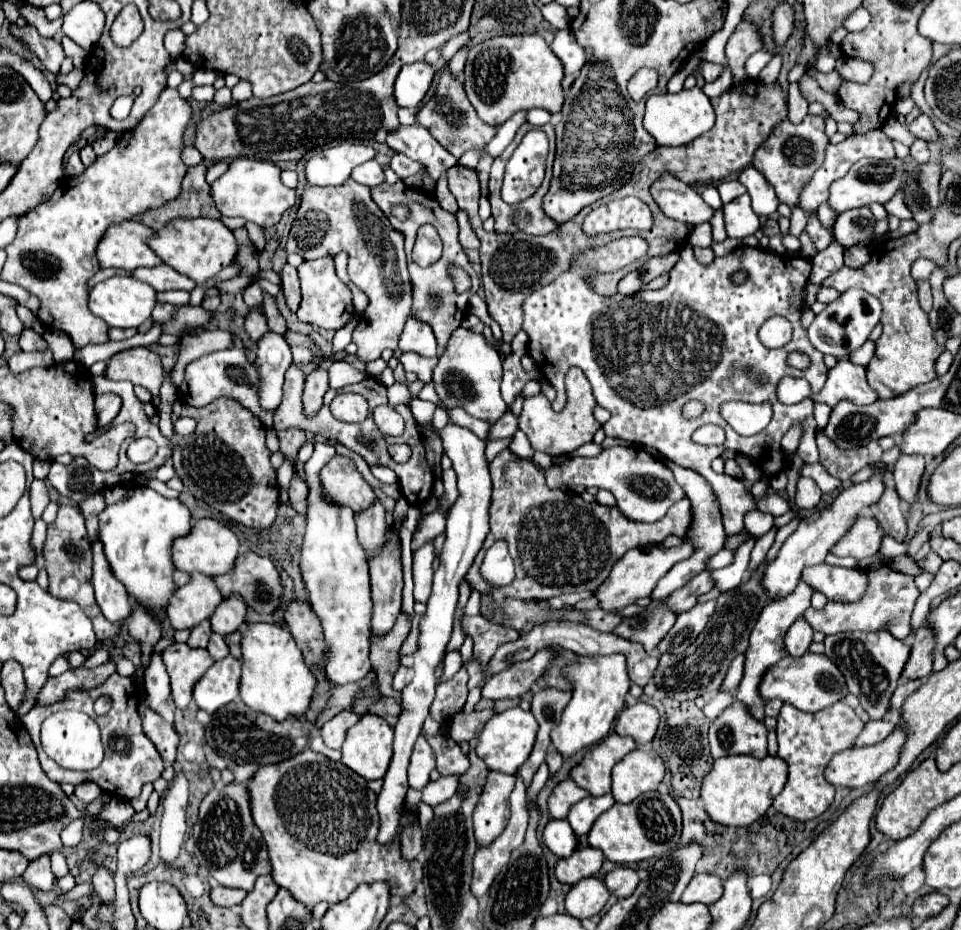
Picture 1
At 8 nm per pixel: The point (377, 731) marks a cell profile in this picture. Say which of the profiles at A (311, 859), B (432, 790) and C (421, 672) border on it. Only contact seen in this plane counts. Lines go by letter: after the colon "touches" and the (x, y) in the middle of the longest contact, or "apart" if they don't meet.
A: touches (353, 771)
B: apart
C: touches (392, 753)

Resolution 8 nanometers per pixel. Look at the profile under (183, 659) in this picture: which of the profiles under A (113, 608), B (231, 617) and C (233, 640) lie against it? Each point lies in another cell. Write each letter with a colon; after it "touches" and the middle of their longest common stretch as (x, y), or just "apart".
A: apart
B: apart
C: apart

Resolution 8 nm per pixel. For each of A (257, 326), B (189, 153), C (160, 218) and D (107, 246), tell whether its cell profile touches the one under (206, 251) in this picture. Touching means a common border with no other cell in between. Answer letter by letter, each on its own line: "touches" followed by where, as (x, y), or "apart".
A: apart
B: apart
C: touches (187, 217)
D: touches (151, 248)

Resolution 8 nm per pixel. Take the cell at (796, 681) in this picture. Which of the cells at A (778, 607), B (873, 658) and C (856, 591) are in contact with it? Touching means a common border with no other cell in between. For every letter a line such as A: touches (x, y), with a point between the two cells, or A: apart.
A: touches (764, 674)
B: touches (839, 670)
C: apart

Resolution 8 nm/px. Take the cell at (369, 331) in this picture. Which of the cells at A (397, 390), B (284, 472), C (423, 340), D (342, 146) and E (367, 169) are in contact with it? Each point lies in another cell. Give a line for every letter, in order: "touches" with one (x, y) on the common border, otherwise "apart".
A: apart
B: apart
C: touches (402, 330)
D: touches (330, 185)
E: touches (360, 182)

